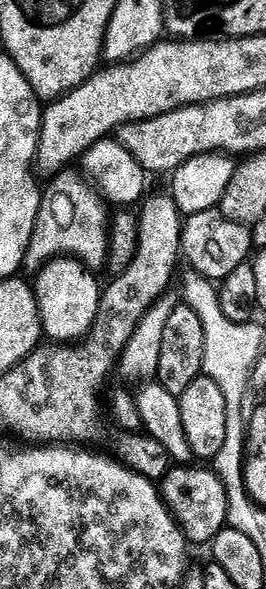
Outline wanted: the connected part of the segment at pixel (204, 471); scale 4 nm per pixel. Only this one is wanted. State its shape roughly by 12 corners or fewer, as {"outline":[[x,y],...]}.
{"outline":[[173,466],[163,499],[190,545],[230,523],[228,490],[209,466]]}

